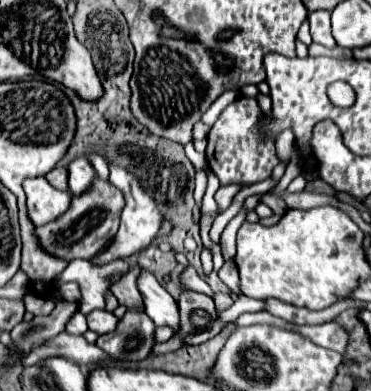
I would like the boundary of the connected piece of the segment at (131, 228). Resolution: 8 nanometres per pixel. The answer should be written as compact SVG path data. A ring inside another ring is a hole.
M110 164L110 182L122 190L124 200L126 200L126 206L124 206L124 210L122 210L122 224L120 224L120 230L118 230L118 234L116 234L116 240L112 242L112 246L110 246L100 258L92 260L92 262L96 262L96 264L104 264L104 262L110 262L110 260L126 258L126 256L130 256L130 254L134 254L134 252L146 248L146 246L156 238L158 226L162 226L162 216L160 216L160 212L156 210L156 202L140 188L138 180L136 180L128 170Z

